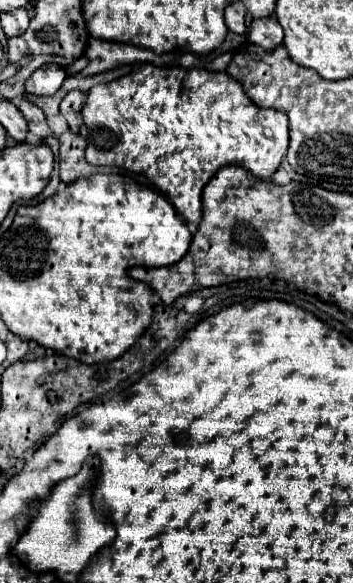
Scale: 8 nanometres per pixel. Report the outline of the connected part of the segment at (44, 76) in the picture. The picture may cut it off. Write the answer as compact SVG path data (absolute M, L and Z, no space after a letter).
M42 65L42 69L36 69L32 77L26 81L26 93L54 95L64 83L64 79L66 73L64 69L58 69L58 65Z

